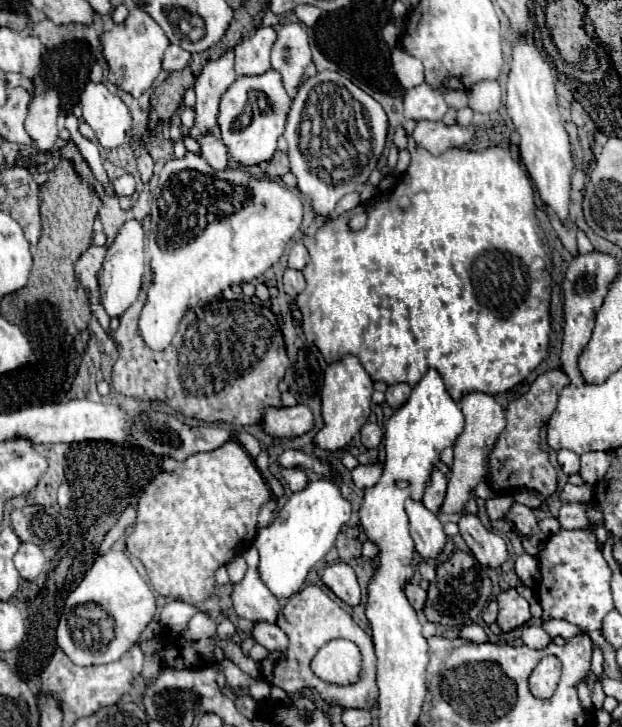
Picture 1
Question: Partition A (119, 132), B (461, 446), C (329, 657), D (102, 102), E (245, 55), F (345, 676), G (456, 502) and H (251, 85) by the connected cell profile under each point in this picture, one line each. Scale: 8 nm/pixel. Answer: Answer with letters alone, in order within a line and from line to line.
A D
B G
C F
E
H

